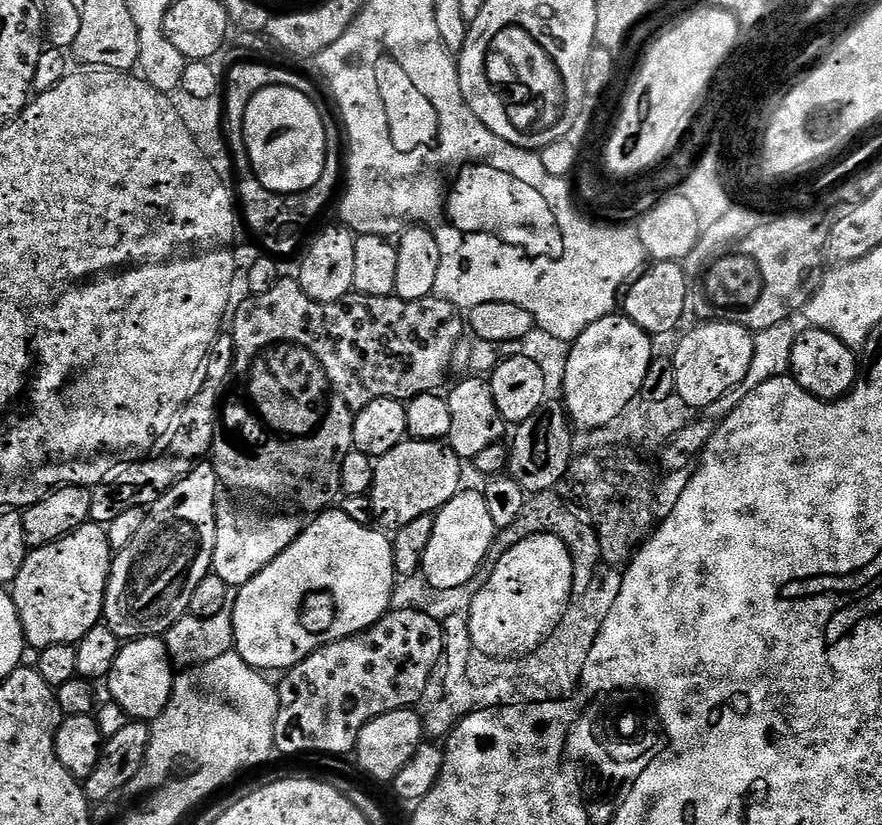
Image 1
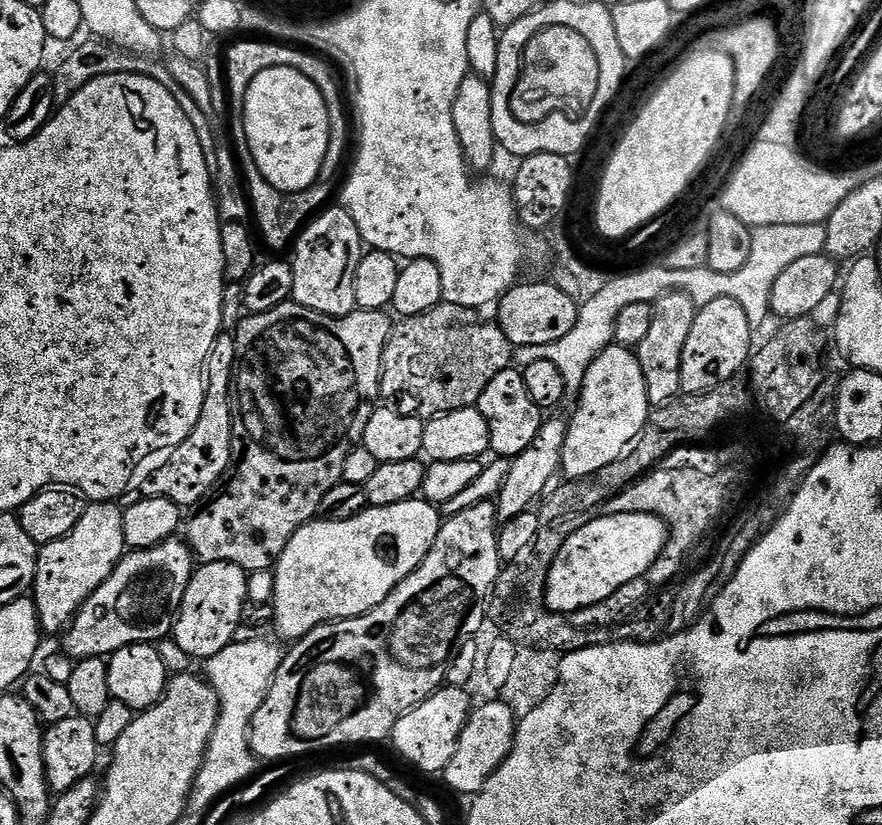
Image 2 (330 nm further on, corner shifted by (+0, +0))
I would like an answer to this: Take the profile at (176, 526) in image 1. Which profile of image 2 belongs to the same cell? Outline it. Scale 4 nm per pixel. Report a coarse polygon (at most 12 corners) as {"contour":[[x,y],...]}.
{"contour":[[125,555],[62,648],[108,658],[173,631],[192,572]]}

